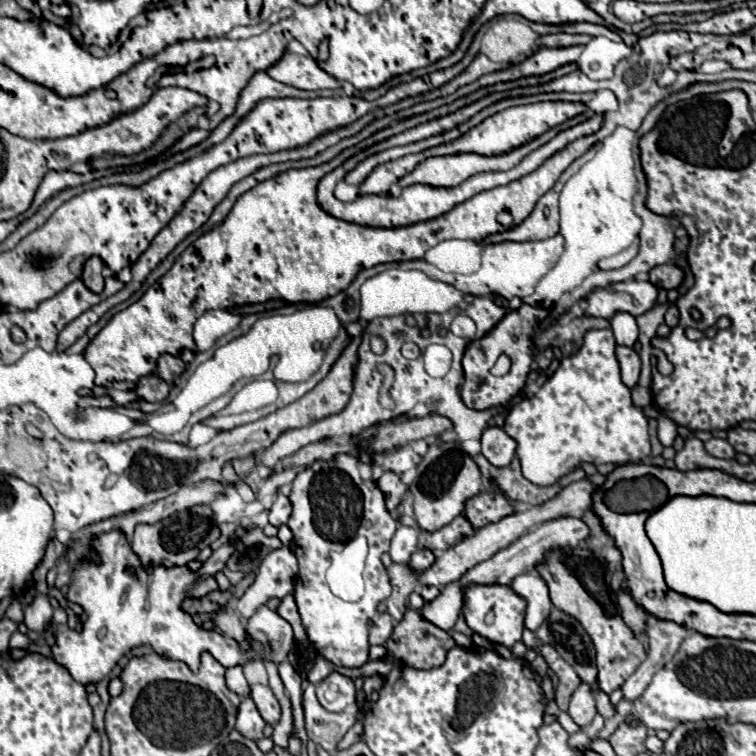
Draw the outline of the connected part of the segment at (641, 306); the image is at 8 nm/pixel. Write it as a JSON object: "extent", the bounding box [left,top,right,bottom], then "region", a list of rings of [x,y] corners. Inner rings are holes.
{"extent":[584,281,658,319],"region":[[[622,281],[586,295],[584,315],[612,319],[614,313],[626,311],[634,317],[652,309],[658,289],[650,281]]]}

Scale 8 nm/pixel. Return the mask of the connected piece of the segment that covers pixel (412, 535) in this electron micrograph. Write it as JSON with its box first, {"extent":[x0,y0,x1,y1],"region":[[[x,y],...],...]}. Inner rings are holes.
{"extent":[390,525,420,563],"region":[[[400,525],[396,529],[396,533],[392,537],[392,545],[390,545],[390,557],[394,563],[408,563],[410,555],[418,547],[418,533],[420,533],[420,529],[406,527],[406,525]]]}

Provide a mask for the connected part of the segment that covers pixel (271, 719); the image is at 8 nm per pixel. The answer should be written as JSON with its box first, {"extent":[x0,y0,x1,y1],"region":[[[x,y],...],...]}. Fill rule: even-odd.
{"extent":[250,685,280,725],"region":[[[250,685],[250,699],[256,703],[256,709],[266,723],[276,725],[280,721],[280,705],[268,685]]]}

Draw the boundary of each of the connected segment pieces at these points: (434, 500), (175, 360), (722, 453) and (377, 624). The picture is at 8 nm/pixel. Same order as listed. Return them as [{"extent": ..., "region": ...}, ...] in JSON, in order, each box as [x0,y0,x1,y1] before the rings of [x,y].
[{"extent":[408,441,486,531],"region":[[[436,441],[434,445],[428,447],[428,453],[418,463],[418,477],[408,487],[408,491],[412,493],[414,499],[412,507],[418,525],[426,531],[438,531],[464,511],[464,503],[470,497],[480,495],[482,491],[486,491],[486,487],[480,469],[472,459],[468,459],[466,453],[456,453],[454,445]]]},{"extent":[158,355,186,383],"region":[[[162,355],[158,359],[158,375],[166,381],[166,383],[174,383],[176,377],[182,375],[186,363],[180,359],[180,357],[174,357],[174,355]]]},{"extent":[704,437,736,459],"region":[[[712,437],[712,439],[708,439],[708,441],[704,443],[704,447],[706,447],[706,451],[708,451],[710,455],[720,457],[720,459],[734,459],[734,455],[736,455],[736,451],[732,449],[732,445],[730,445],[728,441],[724,441],[724,439]]]},{"extent":[370,613,394,645],"region":[[[382,613],[374,619],[370,627],[370,645],[386,645],[394,629],[394,619],[388,613]]]}]

